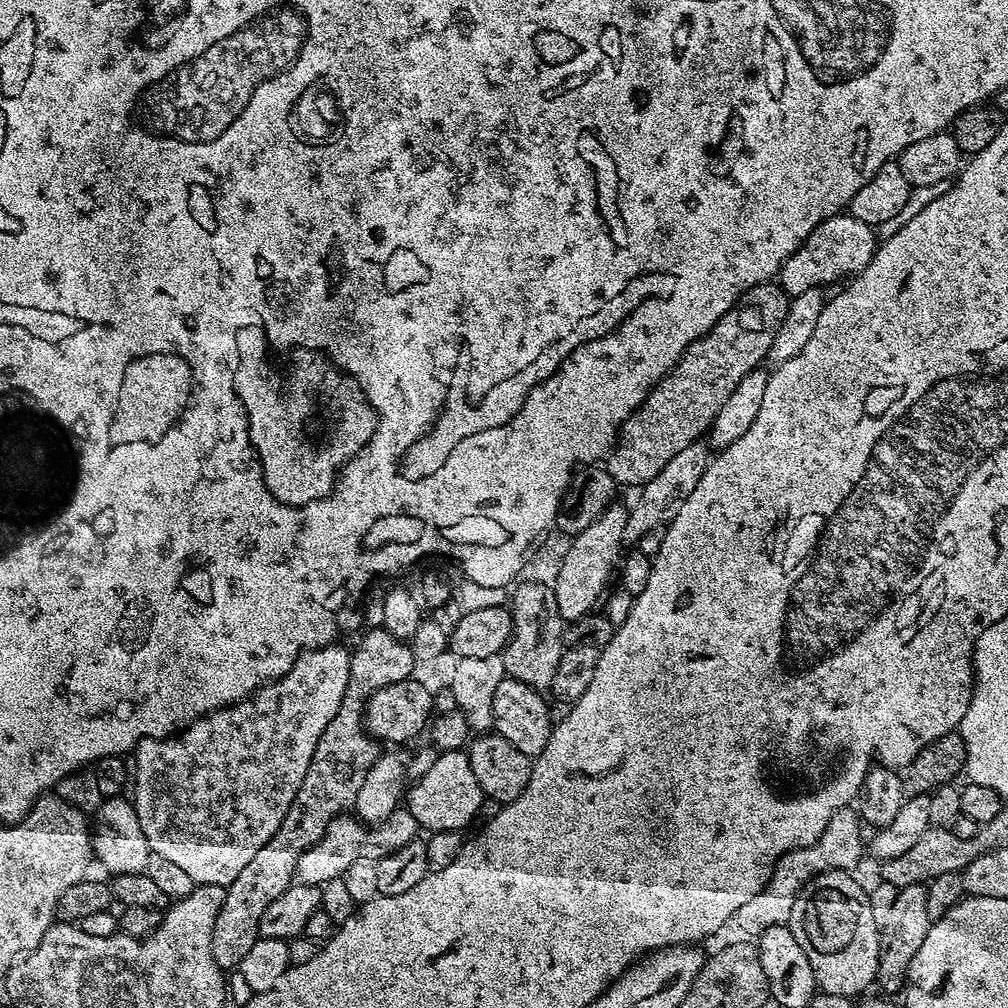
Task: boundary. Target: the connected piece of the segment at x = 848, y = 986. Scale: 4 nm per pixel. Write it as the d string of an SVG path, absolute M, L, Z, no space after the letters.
M819 872L813 876L800 890L800 897L794 902L792 916L788 927L792 929L794 938L798 938L798 946L806 950L806 958L810 958L810 970L814 970L816 987L823 994L835 996L859 997L869 991L868 987L876 984L878 974L878 950L880 949L880 929L878 916L872 913L872 904L864 893L864 888L855 880L852 872Z

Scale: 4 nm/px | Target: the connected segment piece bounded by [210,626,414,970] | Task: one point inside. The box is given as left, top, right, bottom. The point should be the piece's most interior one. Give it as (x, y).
(346, 750)

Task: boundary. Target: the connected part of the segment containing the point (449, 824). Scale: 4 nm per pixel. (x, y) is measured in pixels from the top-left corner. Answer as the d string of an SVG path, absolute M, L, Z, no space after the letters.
M441 751L426 774L422 774L407 789L406 807L408 812L416 819L421 829L428 828L429 833L433 832L458 832L467 829L467 824L480 812L480 807L486 804L486 797L478 786L478 778L474 778L474 770L470 770L467 751Z

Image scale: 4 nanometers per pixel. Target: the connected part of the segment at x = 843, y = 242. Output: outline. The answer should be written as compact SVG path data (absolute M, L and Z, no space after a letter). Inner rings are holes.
M841 214L826 218L800 245L798 250L782 265L778 273L778 283L789 297L802 294L802 290L823 289L824 284L835 280L851 278L865 268L878 247L877 233L873 225L858 222L858 218ZM844 276L844 277L843 277Z

